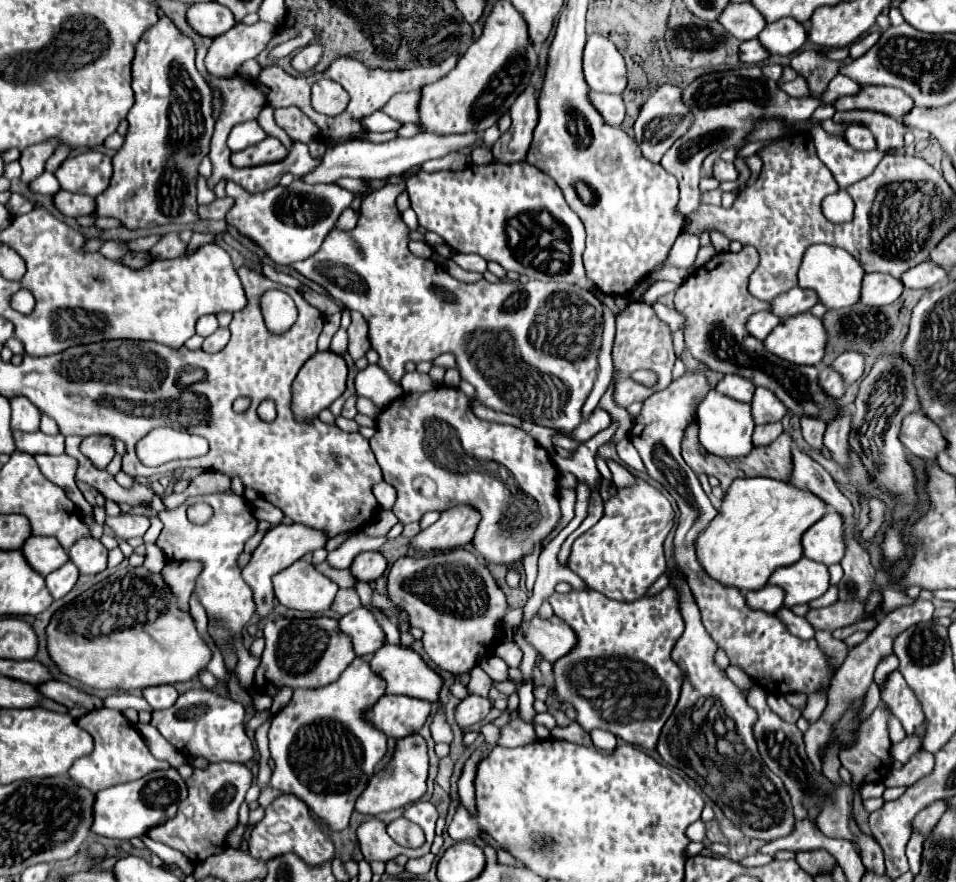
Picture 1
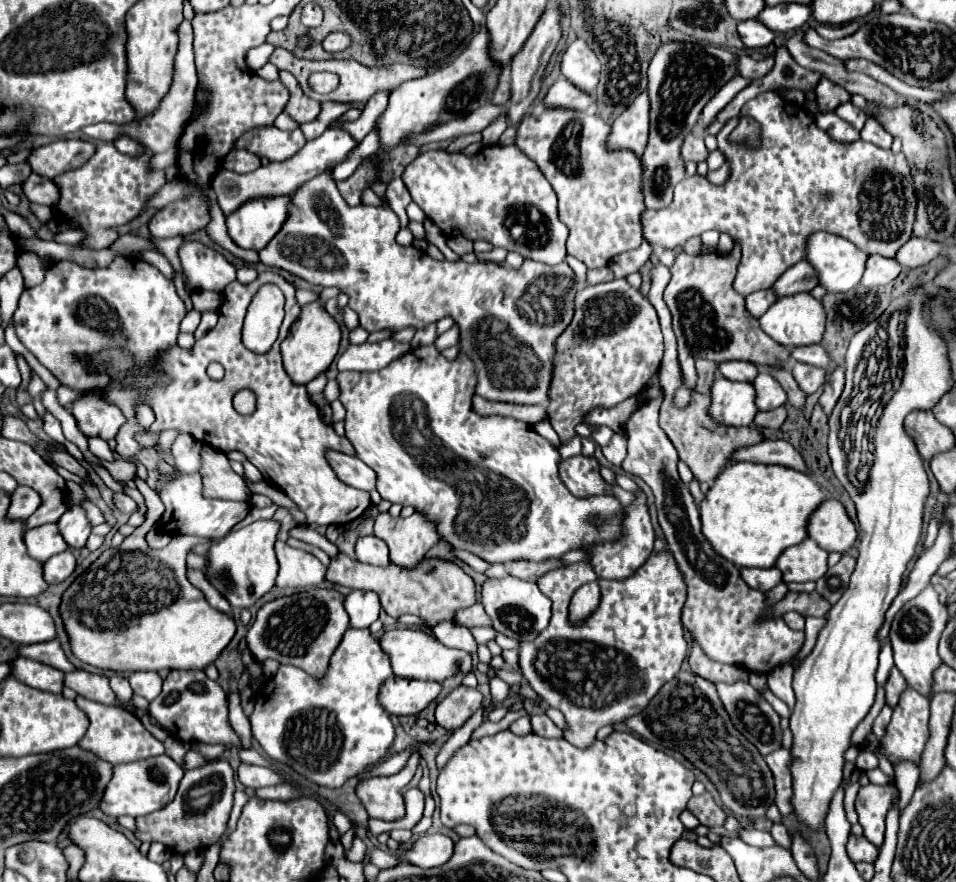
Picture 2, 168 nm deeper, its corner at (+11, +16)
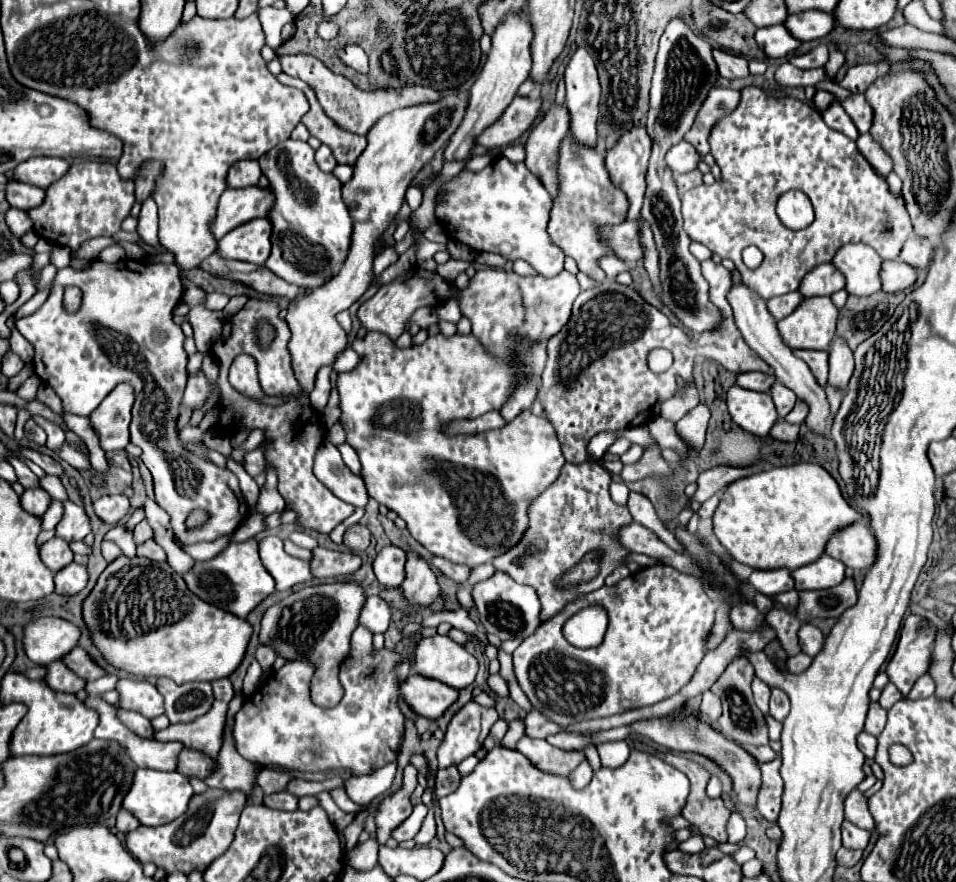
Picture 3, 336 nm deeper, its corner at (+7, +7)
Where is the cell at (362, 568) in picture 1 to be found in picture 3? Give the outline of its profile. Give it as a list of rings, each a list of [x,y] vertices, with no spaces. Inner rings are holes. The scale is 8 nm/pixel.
[[[396,545],[382,547],[372,563],[378,581],[384,587],[400,587],[400,583],[404,581],[404,561],[406,555],[400,547]]]

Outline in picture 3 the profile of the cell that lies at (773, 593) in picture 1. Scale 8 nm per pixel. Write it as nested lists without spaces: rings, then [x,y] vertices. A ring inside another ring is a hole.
[[[772,569],[772,571],[752,571],[748,577],[748,583],[762,595],[774,597],[778,593],[790,591],[794,587],[794,581],[790,577],[788,569]]]

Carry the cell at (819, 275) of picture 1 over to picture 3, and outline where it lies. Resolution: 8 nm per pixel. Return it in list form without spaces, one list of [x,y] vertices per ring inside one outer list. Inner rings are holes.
[[[848,243],[836,251],[832,265],[846,277],[846,293],[866,297],[880,291],[880,265],[882,259],[870,245]]]

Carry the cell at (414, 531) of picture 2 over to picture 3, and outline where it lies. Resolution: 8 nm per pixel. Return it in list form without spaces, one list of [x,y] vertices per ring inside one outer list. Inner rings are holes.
[[[406,549],[406,579],[402,589],[406,599],[418,605],[430,605],[440,593],[436,575],[432,573],[428,561],[412,549]]]

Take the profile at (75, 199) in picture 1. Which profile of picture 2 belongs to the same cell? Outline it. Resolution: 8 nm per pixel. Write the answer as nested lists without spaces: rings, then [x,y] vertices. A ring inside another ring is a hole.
[[[30,174],[22,182],[22,192],[30,202],[44,204],[44,206],[52,206],[60,198],[60,194],[56,192],[56,184],[52,184],[52,180],[38,174]]]

